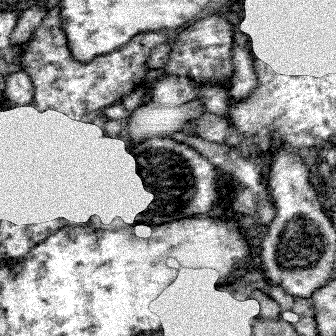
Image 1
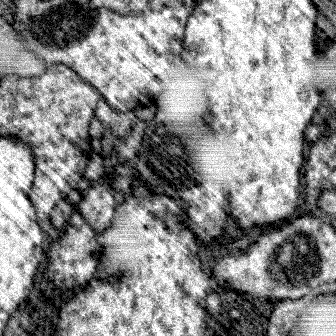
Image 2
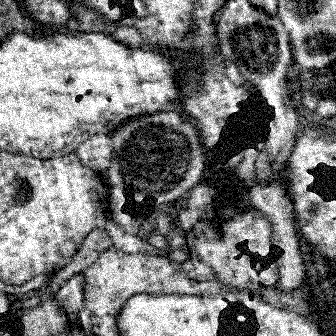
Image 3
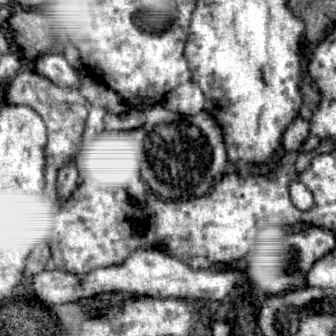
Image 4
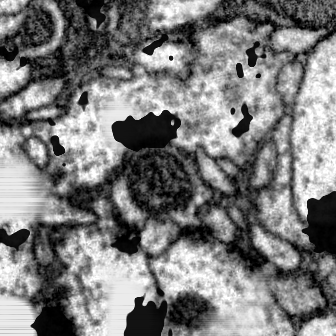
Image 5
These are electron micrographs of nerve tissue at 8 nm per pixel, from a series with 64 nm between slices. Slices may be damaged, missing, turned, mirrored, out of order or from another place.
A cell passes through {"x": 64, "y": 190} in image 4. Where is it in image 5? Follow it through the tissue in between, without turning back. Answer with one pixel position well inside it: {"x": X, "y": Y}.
{"x": 265, "y": 163}

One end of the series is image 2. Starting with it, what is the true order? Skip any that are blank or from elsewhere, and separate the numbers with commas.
2, 1, 3, 4, 5

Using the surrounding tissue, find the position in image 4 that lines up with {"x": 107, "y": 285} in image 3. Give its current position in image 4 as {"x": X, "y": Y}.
{"x": 54, "y": 102}

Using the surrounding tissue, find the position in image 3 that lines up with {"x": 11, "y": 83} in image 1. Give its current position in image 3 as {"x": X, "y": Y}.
{"x": 64, "y": 312}

